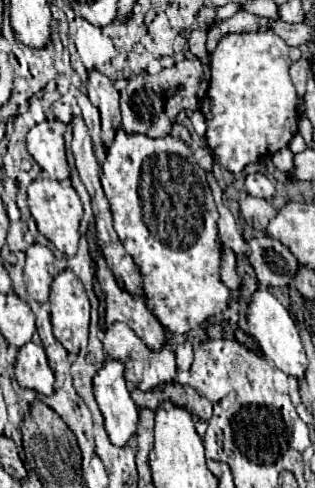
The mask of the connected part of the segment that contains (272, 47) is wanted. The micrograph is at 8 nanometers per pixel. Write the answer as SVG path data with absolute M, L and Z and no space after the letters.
M230 33L218 41L218 47L210 53L210 87L202 99L200 111L206 119L208 131L206 141L214 157L222 167L232 173L240 173L248 163L256 163L264 155L272 155L286 147L298 131L298 111L296 111L296 87L288 77L288 45L276 33Z

